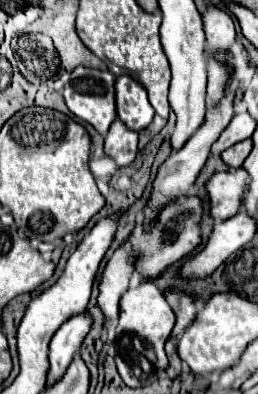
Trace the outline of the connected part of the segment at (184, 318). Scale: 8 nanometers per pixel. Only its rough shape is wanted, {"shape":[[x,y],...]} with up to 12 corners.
{"shape":[[167,291],[177,323],[171,337],[177,339],[195,319],[193,297]]}

